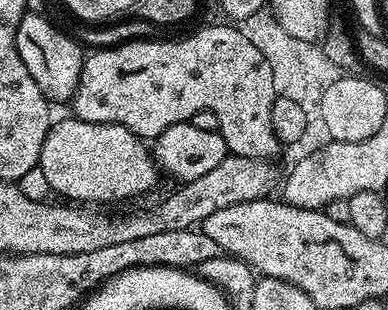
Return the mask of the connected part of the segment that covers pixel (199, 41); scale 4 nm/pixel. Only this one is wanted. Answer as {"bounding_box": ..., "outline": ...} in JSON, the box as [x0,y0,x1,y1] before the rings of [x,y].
{"bounding_box":[70,23,282,160],"outline":[[[223,23],[200,28],[181,40],[133,38],[115,46],[100,46],[89,51],[84,57],[80,81],[70,101],[70,107],[76,111],[73,112],[75,119],[126,126],[126,130],[141,140],[152,142],[162,134],[162,130],[191,121],[198,110],[210,110],[210,114],[218,117],[219,132],[224,135],[231,155],[263,160],[280,156],[282,145],[270,122],[270,106],[274,106],[277,97],[270,65],[261,50],[240,34],[236,26]]]}

